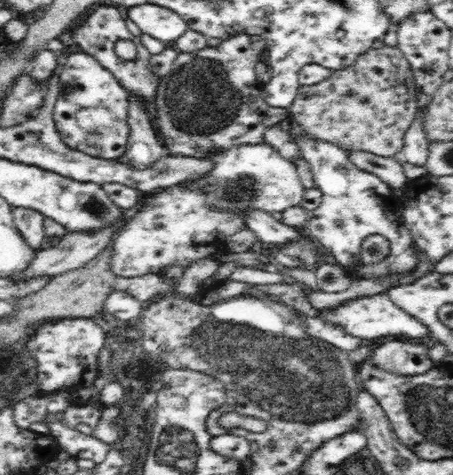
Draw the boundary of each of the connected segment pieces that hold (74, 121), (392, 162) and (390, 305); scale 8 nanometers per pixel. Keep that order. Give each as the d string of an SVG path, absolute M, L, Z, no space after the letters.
M82 51L67 57L59 82L61 90L52 117L62 142L90 156L122 160L130 132L127 121L129 92L106 67Z
M349 151L348 158L359 169L375 174L392 190L406 190L408 179L396 157L378 156L366 151Z
M387 293L347 300L346 304L336 308L322 309L319 314L322 319L339 326L344 332L356 338L380 338L380 336L392 335L422 341L424 338L430 339L433 337L427 326L424 326L413 316L404 312L397 304L394 304Z

